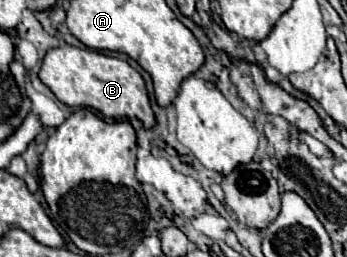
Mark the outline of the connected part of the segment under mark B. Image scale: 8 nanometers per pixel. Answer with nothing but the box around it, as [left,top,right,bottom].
[39,44,157,128]

